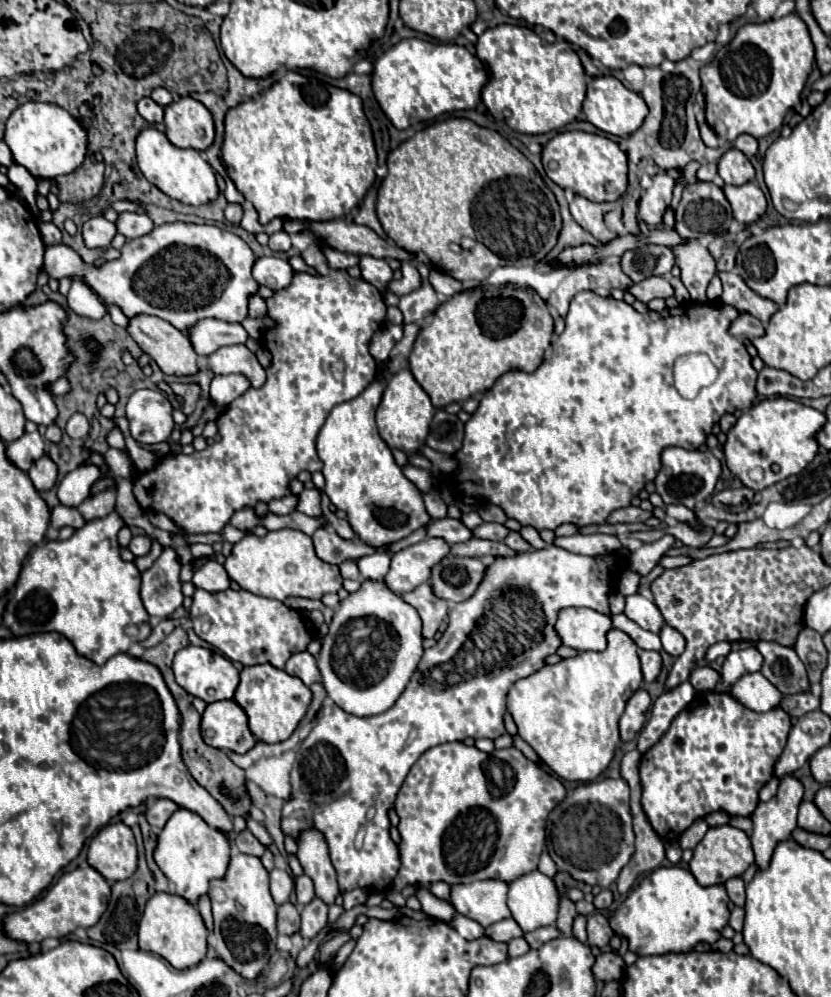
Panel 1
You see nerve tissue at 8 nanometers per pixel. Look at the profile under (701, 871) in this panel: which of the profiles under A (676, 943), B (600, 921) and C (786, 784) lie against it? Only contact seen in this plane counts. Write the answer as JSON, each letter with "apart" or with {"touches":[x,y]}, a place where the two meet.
{"A":{"touches":[700,884]},"B":"apart","C":{"touches":[752,848]}}

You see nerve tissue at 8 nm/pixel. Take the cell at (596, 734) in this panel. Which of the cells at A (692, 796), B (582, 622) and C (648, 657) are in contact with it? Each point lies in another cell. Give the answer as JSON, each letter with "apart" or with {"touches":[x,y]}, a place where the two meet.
{"A":"apart","B":{"touches":[601,650]},"C":{"touches":[640,666]}}

